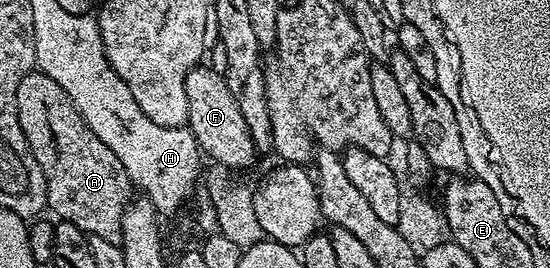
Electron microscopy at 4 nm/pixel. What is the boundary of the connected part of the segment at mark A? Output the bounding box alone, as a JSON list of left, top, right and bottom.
[16,70,134,241]

